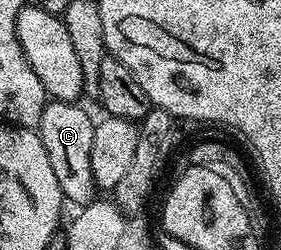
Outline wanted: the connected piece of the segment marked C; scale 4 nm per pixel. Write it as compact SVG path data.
M51 99L40 118L37 131L48 150L48 162L52 162L52 174L60 182L60 190L67 201L77 206L90 204L96 198L96 185L92 178L92 134L95 121L81 108L81 103Z

